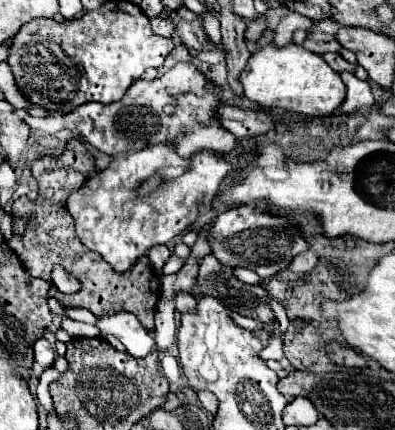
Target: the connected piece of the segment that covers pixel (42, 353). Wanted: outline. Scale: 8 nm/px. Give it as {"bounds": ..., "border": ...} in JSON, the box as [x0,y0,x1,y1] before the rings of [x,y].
{"bounds":[34,337,56,367],"border":[[[42,337],[40,341],[34,343],[34,355],[36,355],[36,361],[38,361],[42,367],[50,367],[50,365],[54,363],[56,351],[54,351],[54,347]]]}

